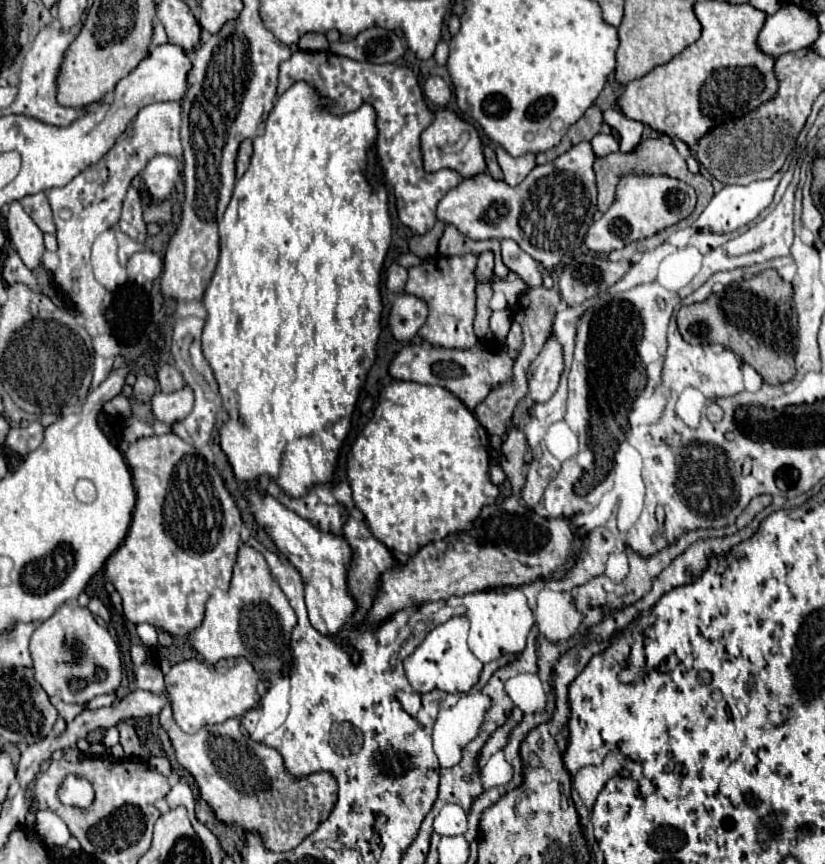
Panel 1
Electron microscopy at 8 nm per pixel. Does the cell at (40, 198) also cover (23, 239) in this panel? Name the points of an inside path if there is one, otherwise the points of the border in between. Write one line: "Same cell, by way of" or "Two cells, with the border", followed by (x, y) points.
Two cells, with the border (20, 201), (26, 214), (36, 222), (38, 228), (43, 233)

